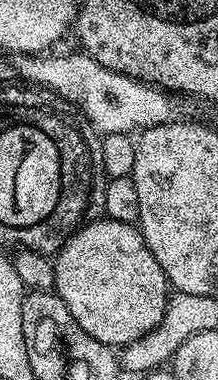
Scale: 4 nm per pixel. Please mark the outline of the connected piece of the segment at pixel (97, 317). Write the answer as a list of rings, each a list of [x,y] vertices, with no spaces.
[[[107,217],[99,218],[79,226],[55,254],[54,290],[66,309],[70,309],[70,317],[74,317],[74,321],[78,321],[78,325],[94,337],[94,341],[102,341],[113,349],[119,349],[130,341],[138,341],[138,337],[150,333],[150,329],[164,320],[170,288],[166,273],[162,265],[158,265],[154,253],[150,253],[139,226]]]

